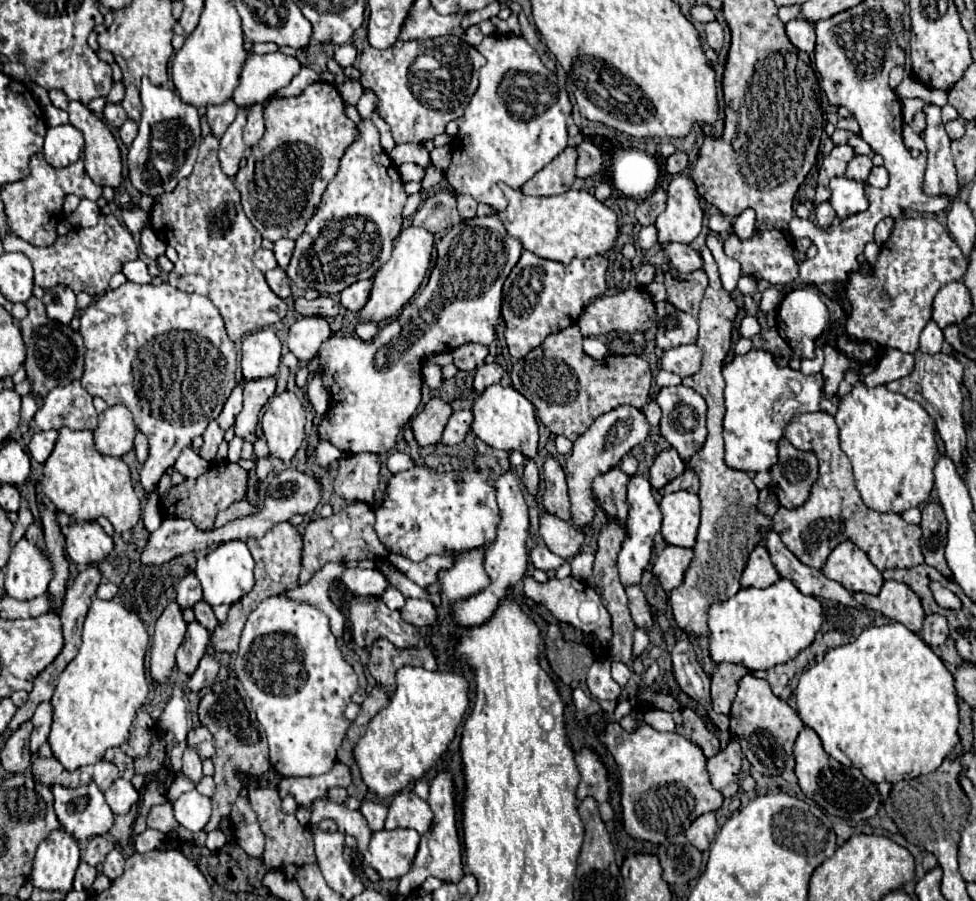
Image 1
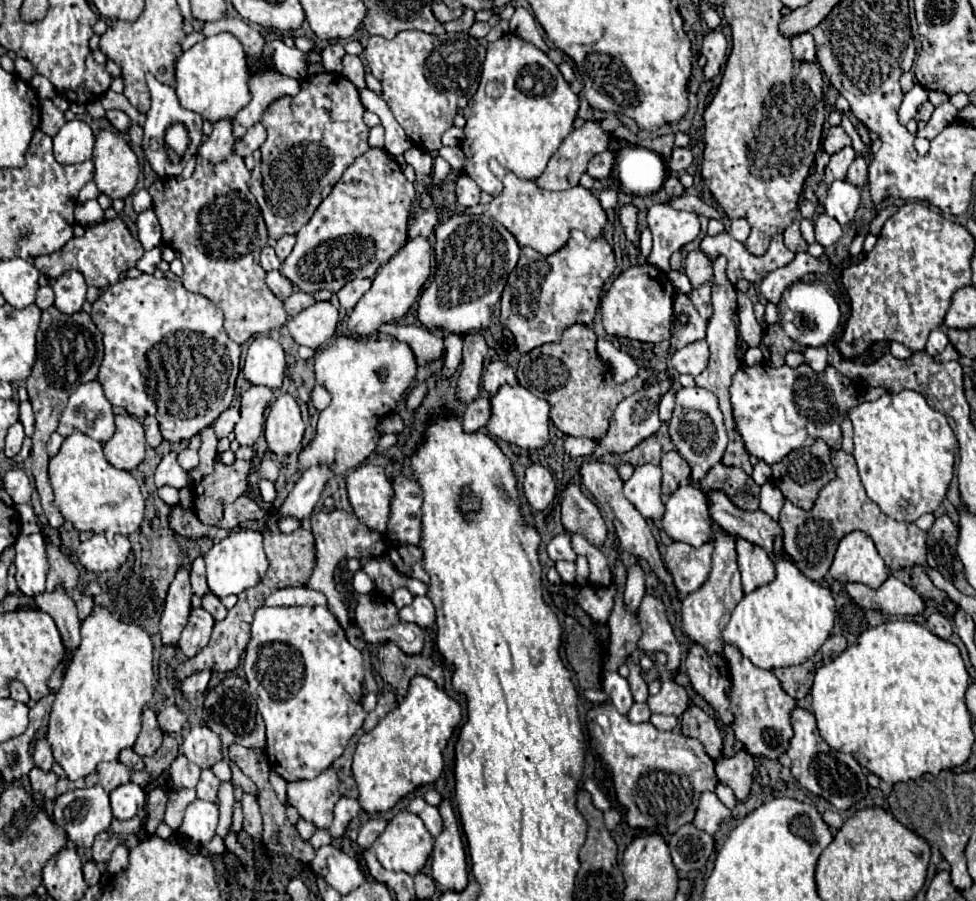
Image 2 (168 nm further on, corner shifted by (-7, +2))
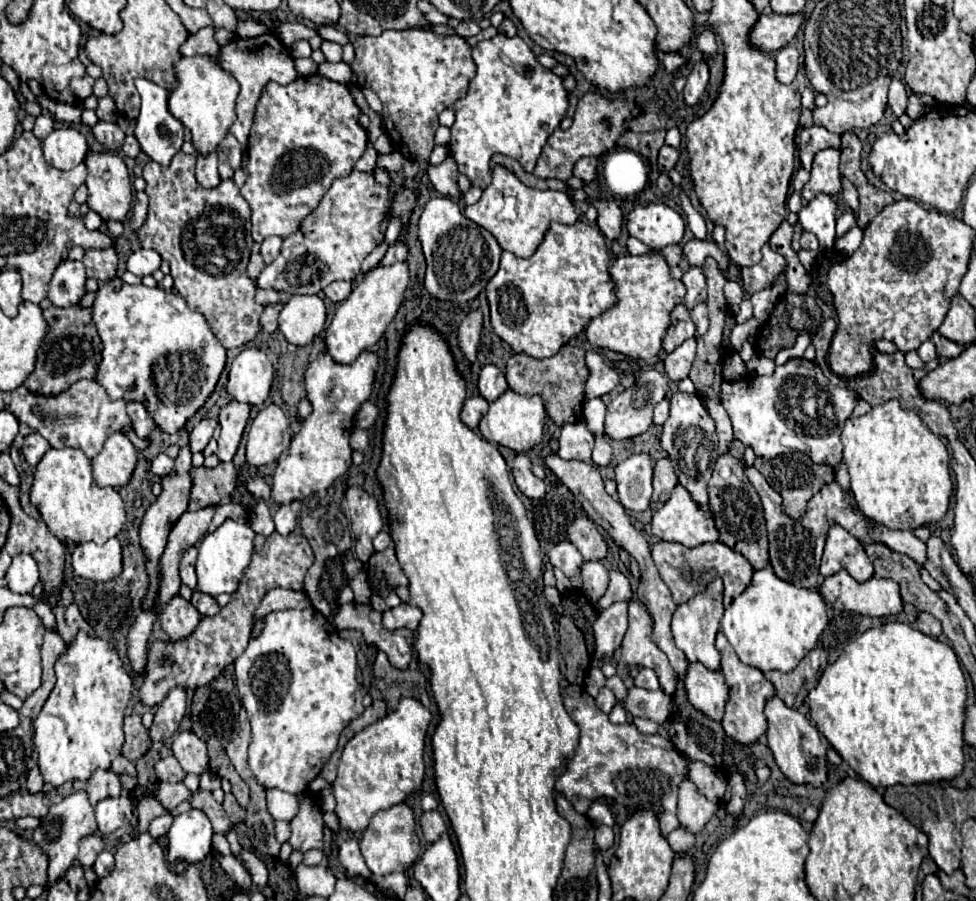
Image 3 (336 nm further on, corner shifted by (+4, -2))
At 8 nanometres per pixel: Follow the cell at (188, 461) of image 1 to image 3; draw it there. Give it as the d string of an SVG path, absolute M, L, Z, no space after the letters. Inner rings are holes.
M161 452L161 454L153 460L153 464L151 464L151 470L153 470L153 474L157 474L157 476L169 474L171 468L173 468L173 458L169 458L169 456L163 454L163 452Z

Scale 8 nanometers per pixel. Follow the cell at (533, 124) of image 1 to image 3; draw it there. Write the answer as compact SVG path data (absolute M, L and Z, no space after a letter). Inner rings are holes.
M497 34L491 40L483 40L473 48L473 60L477 66L477 74L469 82L469 92L465 98L453 104L455 124L451 126L451 156L457 162L461 174L465 174L471 186L485 190L489 186L489 160L493 154L503 154L517 158L525 172L533 172L535 162L545 146L547 138L555 128L559 128L563 116L569 107L568 92L565 92L561 78L555 76L549 68L541 66L535 54L519 36L505 36Z

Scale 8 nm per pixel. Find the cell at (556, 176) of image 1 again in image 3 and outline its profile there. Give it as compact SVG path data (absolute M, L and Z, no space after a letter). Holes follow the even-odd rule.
M585 94L575 110L573 126L569 130L557 128L547 144L543 146L543 152L537 160L537 166L533 170L535 178L547 180L547 178L559 178L569 180L573 176L573 166L583 156L601 156L607 150L613 150L617 144L617 138L625 132L625 124L629 120L629 114L635 110L635 104L623 102L623 100L607 100L601 94Z

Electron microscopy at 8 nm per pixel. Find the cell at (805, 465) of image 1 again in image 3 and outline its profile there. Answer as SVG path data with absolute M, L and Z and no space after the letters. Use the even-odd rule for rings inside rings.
M789 452L771 460L755 460L755 468L765 476L765 480L769 482L769 486L773 490L777 490L783 498L783 508L791 518L801 518L805 514L805 506L809 502L809 498L821 490L823 484L829 484L835 480L833 468L827 464L815 464L807 454L803 452Z

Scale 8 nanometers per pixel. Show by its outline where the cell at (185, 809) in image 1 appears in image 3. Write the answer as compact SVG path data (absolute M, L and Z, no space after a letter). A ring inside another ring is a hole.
M199 810L177 814L169 828L169 852L167 860L177 862L199 862L211 852L213 828L209 818Z

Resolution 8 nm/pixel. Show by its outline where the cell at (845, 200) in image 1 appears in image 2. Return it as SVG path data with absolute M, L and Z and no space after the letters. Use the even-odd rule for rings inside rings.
M836 180L828 188L828 196L824 200L824 212L836 218L842 226L854 220L854 214L860 206L860 188L846 180Z

